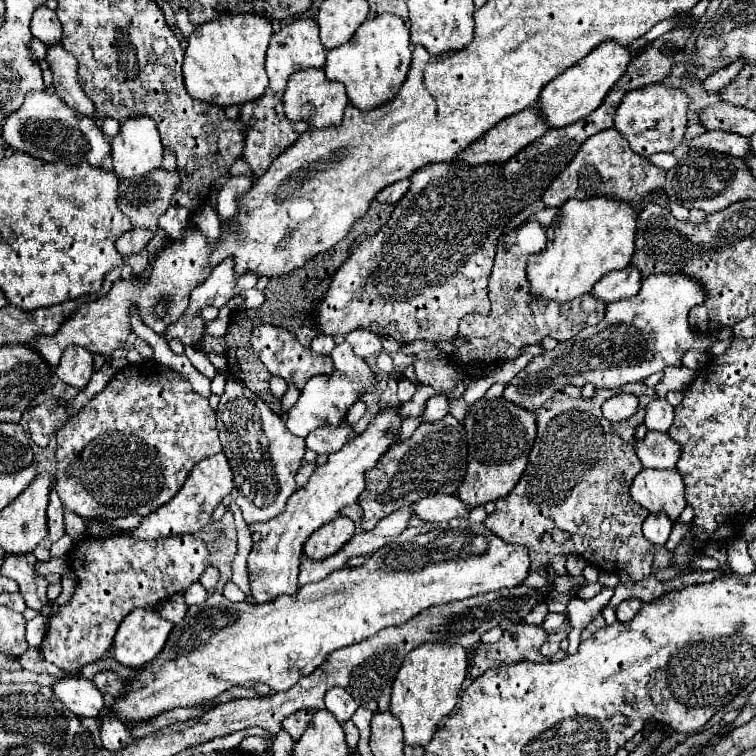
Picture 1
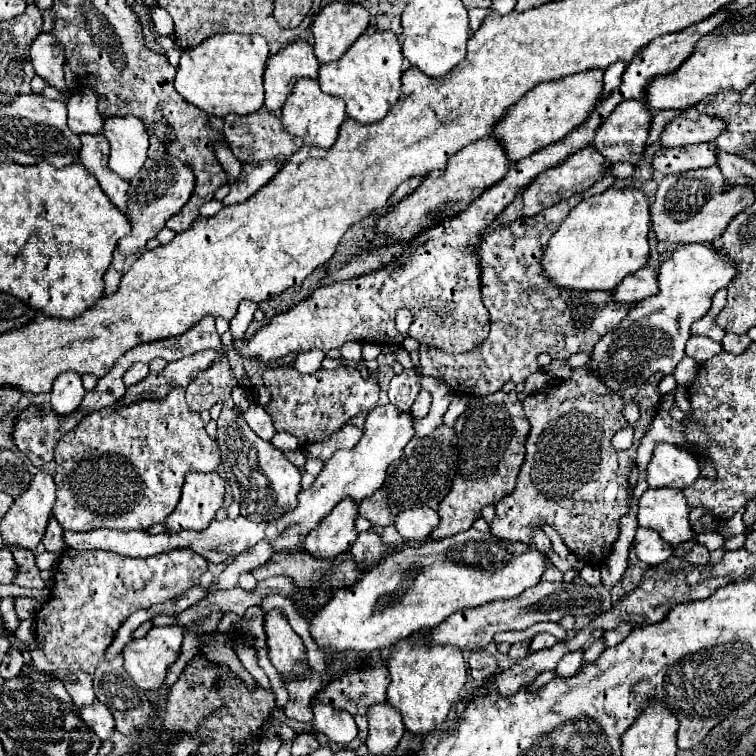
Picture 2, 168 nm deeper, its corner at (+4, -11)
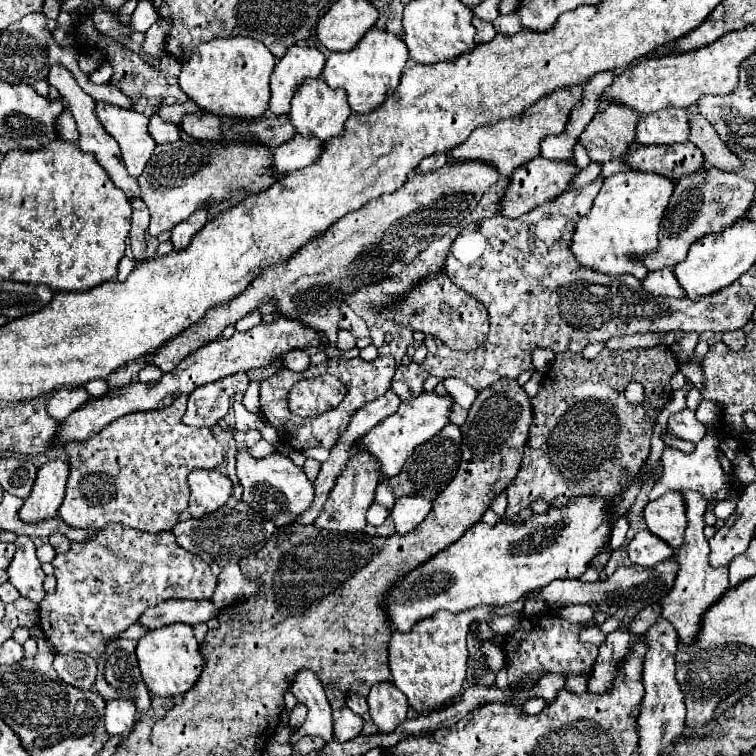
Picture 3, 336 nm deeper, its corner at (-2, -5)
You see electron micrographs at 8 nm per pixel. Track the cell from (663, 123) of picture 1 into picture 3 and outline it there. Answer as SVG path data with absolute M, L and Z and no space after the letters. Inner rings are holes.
M610 104L606 110L596 112L586 130L580 136L580 142L586 146L590 160L610 162L626 152L634 142L638 124L638 112L628 110L622 104Z

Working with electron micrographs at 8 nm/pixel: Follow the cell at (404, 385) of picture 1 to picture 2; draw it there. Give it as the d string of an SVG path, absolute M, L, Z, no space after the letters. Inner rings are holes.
M602 176L590 188L580 194L574 194L568 200L562 200L548 210L532 216L518 218L510 224L504 224L486 236L482 236L476 254L480 260L480 292L482 302L490 312L490 334L472 352L464 354L446 354L440 348L432 348L428 344L420 344L420 368L404 370L402 374L390 380L388 400L398 406L402 412L410 412L418 392L420 392L420 376L434 376L444 380L455 394L468 396L484 396L498 392L504 382L520 384L532 372L538 370L536 356L548 352L552 360L566 360L578 352L590 352L596 342L610 330L620 324L626 314L636 304L622 304L612 300L612 292L592 290L592 292L576 292L550 282L544 276L544 268L538 258L542 258L546 250L548 236L556 232L562 220L568 216L570 208L578 202L604 192L618 180L614 176Z

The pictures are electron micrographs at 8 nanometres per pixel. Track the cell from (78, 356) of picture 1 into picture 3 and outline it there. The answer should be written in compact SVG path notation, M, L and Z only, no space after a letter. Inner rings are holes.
M78 386L78 388L60 388L52 394L52 398L48 400L48 414L56 420L66 420L74 410L78 410L80 406L84 406L90 400L90 394L86 392L86 388Z

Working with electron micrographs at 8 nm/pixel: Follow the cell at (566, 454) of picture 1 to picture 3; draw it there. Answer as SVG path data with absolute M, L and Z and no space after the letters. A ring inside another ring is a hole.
M668 346L638 348L638 350L626 350L626 352L602 350L594 360L586 360L582 358L582 354L570 354L570 352L556 354L554 362L544 374L540 392L534 398L530 398L534 420L530 426L530 438L524 448L522 466L516 478L506 488L506 496L508 496L506 518L512 520L514 516L520 514L520 510L528 508L534 500L566 506L570 498L582 496L582 494L598 494L606 498L606 502L610 502L610 498L620 496L628 488L628 482L646 464L646 458L650 454L652 426L656 422L658 408L662 410L666 402L670 400L670 394L672 394L670 378L676 370L678 370L678 364ZM632 380L640 382L646 390L644 392L646 400L642 406L632 406L624 398L624 390L628 382Z

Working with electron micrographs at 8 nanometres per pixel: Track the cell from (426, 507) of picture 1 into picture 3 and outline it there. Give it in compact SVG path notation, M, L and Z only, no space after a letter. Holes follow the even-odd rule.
M404 496L398 498L394 504L390 516L396 524L398 534L408 534L412 532L432 510L432 502L422 498L422 496Z

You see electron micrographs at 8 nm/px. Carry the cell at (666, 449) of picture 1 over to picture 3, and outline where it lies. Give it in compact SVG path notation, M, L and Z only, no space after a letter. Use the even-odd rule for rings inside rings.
M706 434L702 438L702 442L696 444L696 450L686 454L678 448L670 448L666 446L664 448L664 454L662 454L662 474L658 476L658 480L654 482L652 490L650 490L650 500L654 500L656 496L662 496L664 492L668 490L696 490L700 494L704 494L708 500L712 500L716 496L716 500L722 500L722 498L728 498L732 488L738 490L740 488L740 482L732 478L732 482L724 476L724 470L716 458L716 446L720 444L718 436L714 434Z

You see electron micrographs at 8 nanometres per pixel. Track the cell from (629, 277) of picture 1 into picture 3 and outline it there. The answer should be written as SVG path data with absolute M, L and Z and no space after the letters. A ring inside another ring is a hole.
M670 268L648 272L648 276L642 280L642 286L646 286L646 290L650 290L652 294L684 298L684 290L680 288L680 284Z

